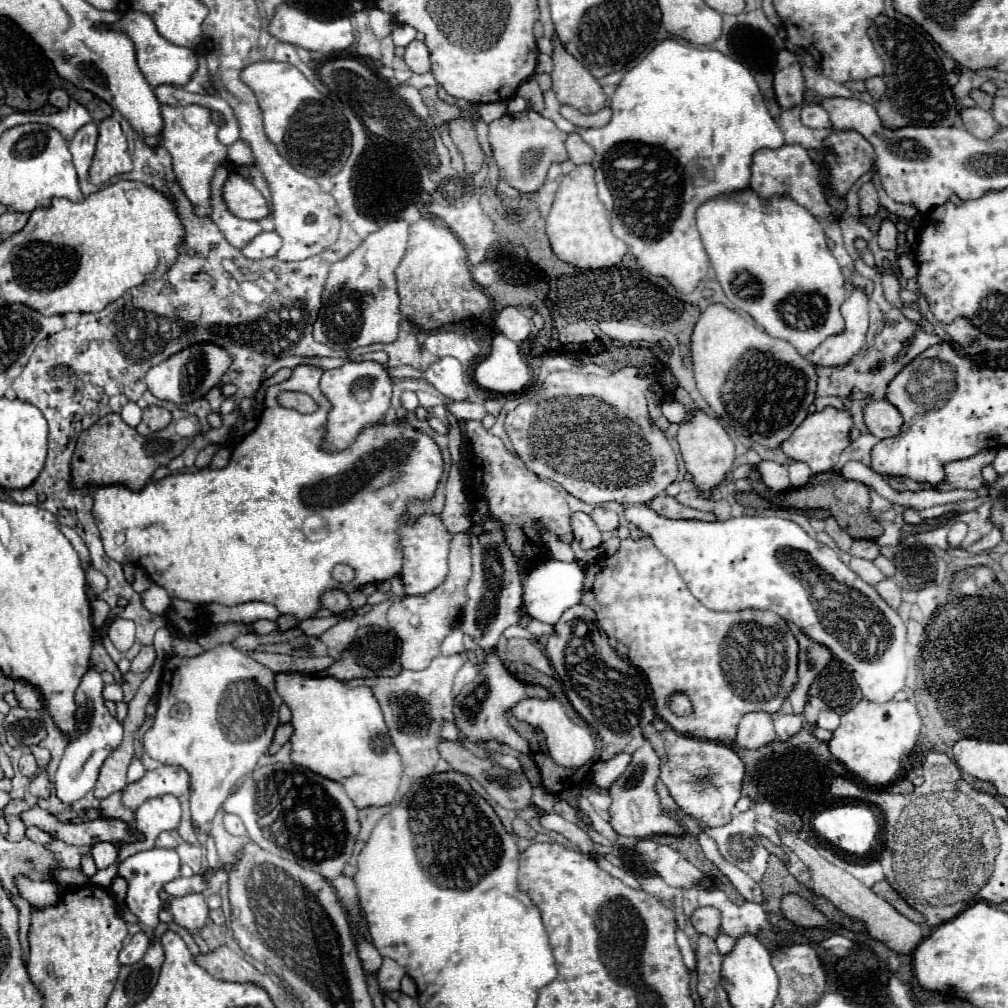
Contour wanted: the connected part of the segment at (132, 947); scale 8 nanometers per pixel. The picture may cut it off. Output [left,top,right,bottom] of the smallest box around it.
[119,932,149,966]

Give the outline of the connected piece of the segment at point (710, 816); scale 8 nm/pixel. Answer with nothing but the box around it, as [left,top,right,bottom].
[649,730,745,828]

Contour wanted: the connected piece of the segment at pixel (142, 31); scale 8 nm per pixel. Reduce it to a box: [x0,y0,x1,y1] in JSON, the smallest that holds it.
[109,10,197,88]

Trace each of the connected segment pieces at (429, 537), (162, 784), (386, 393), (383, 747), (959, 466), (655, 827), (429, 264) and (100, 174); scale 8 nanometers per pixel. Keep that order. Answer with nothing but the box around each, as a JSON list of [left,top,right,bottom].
[[399,514,453,596],[123,766,189,810],[319,362,391,452],[275,672,403,808],[937,450,997,490],[609,742,683,838],[395,216,489,330],[89,118,133,184]]

